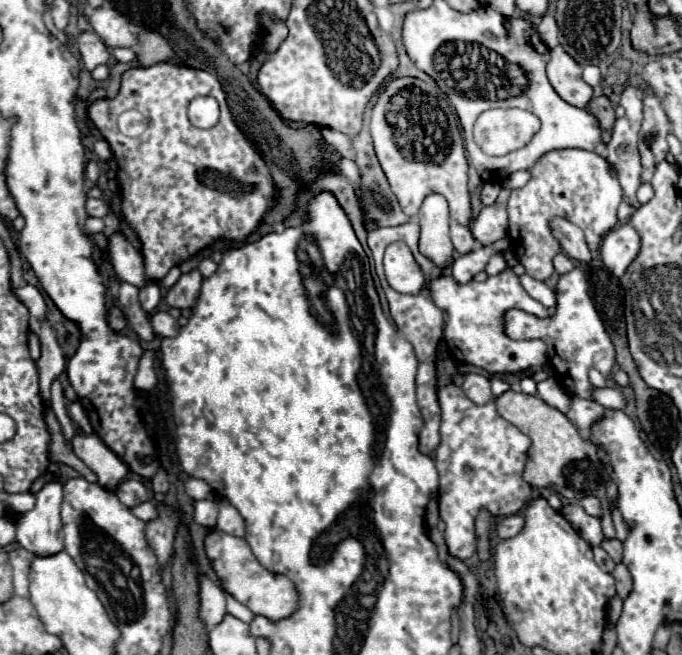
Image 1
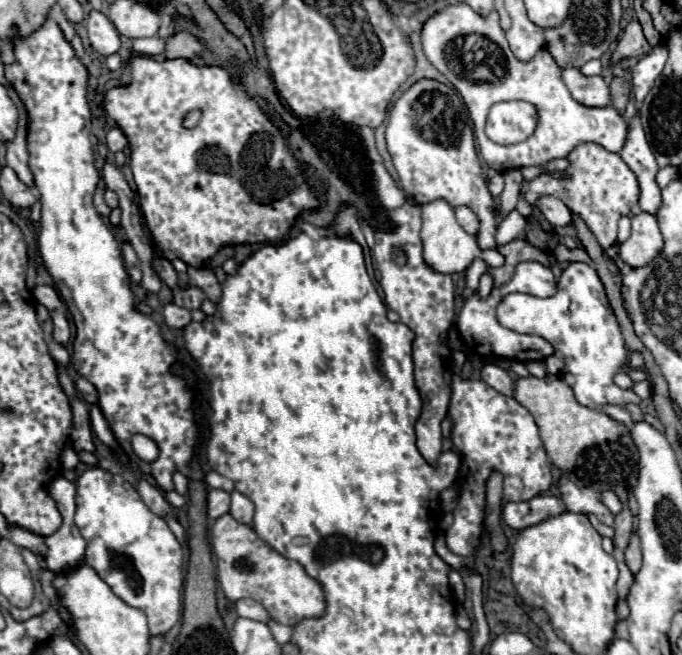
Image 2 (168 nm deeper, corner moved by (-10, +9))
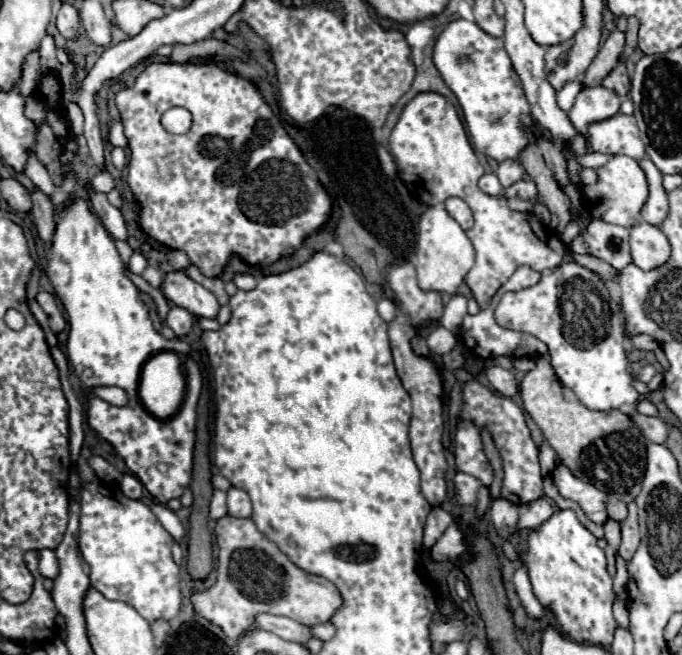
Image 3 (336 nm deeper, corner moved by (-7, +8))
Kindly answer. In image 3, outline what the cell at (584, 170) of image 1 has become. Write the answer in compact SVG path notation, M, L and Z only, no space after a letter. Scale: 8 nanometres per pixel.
M614 155L604 167L598 167L598 183L584 187L584 195L590 199L592 217L608 223L634 227L640 221L640 209L648 199L648 181L638 161L626 155Z

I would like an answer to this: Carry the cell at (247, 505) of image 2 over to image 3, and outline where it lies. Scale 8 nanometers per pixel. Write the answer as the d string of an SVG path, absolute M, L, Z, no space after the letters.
M238 487L228 489L228 515L232 517L252 515L252 501L244 489L238 489Z

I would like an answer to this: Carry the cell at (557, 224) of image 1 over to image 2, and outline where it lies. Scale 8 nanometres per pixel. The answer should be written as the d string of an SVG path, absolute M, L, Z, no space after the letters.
M545 196L541 200L537 200L537 206L543 210L545 218L557 228L565 228L565 226L573 226L573 214L571 210L555 196Z

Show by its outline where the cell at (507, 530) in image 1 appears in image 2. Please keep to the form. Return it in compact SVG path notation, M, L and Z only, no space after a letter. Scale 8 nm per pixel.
M535 496L525 502L505 504L503 520L513 530L523 530L561 512L565 512L565 504L559 496Z

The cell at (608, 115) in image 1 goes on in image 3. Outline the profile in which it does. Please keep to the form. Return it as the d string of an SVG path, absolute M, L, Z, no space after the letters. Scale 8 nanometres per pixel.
M622 53L622 57L620 57L620 61L618 61L618 65L604 77L604 81L602 81L602 85L604 87L608 87L608 89L612 89L612 91L616 91L618 95L628 95L628 91L630 91L630 77L628 77L628 71L626 71L626 53Z

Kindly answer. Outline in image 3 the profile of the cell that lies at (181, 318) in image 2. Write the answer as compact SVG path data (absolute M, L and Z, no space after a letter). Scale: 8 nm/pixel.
M172 307L168 311L168 317L166 317L166 325L178 335L178 337L184 337L190 333L192 329L192 315L184 309L184 307Z

